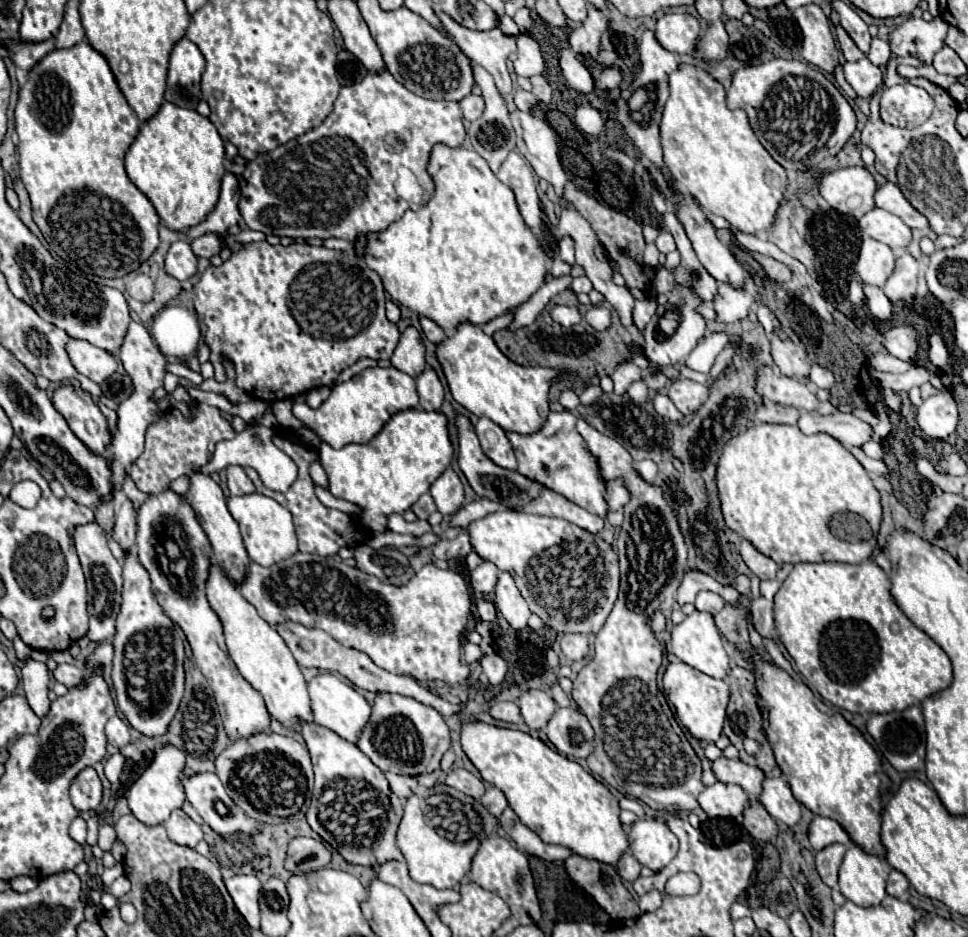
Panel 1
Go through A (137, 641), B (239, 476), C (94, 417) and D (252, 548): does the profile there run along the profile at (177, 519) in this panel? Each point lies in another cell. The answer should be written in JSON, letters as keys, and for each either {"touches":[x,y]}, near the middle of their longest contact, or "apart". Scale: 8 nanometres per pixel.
{"A":{"touches":[154,595]},"B":"apart","C":"apart","D":"apart"}

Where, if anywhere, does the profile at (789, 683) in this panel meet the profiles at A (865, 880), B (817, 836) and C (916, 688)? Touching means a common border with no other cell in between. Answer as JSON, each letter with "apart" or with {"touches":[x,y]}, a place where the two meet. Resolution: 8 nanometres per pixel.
{"A":{"touches":[866,849]},"B":{"touches":[838,822]},"C":{"touches":[812,688]}}

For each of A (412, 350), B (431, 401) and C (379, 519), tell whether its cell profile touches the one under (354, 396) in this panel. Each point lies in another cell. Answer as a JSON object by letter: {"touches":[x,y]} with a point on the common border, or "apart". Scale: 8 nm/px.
{"A":{"touches":[403,371]},"B":{"touches":[417,393]},"C":{"touches":[374,435]}}

